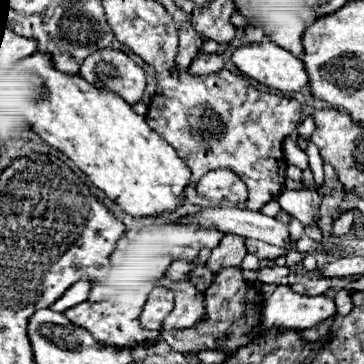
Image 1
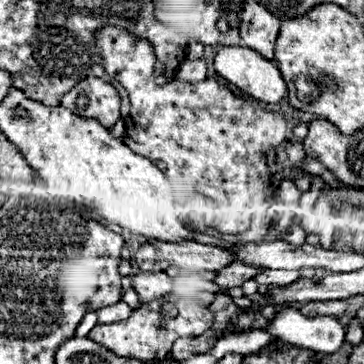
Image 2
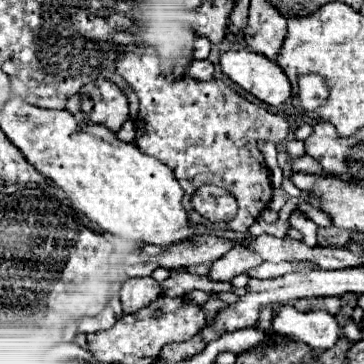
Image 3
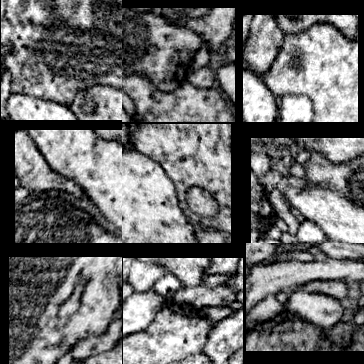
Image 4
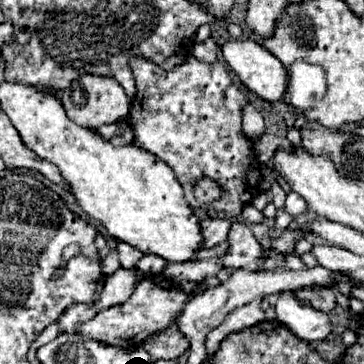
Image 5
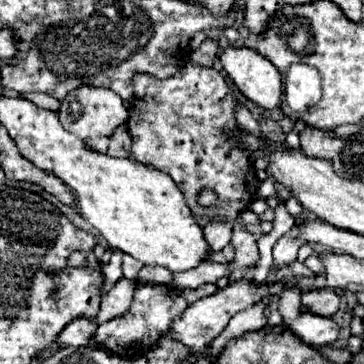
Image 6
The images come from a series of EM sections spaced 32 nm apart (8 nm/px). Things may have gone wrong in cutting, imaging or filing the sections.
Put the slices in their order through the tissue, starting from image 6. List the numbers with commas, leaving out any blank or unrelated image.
6, 5, 4, 3, 2, 1

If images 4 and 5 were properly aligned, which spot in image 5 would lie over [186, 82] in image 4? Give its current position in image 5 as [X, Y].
[190, 58]

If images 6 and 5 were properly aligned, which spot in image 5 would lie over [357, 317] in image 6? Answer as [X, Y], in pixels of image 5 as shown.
[354, 314]

